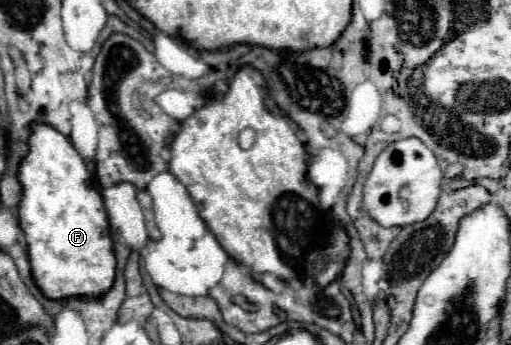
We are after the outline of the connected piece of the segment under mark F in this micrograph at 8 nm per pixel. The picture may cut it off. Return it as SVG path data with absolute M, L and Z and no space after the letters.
M33 122L29 152L19 164L21 200L17 206L31 272L47 298L97 296L113 284L115 250L101 198L101 186L73 142L49 124Z

